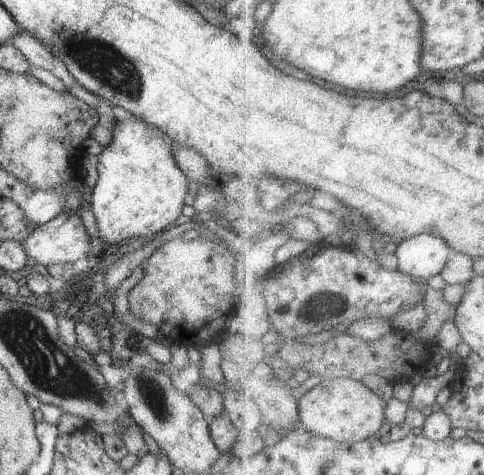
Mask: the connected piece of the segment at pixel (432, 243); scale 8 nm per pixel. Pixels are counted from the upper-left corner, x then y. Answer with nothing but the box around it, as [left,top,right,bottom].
[398,233,454,280]

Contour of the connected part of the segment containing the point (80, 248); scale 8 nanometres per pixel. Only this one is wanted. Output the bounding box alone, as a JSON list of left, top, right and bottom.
[22,211,94,266]

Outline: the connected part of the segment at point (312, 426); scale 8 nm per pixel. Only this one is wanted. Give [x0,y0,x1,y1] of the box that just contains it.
[299,377,389,442]

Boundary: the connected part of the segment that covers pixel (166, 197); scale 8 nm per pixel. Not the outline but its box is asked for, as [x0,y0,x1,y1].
[89,118,189,253]

